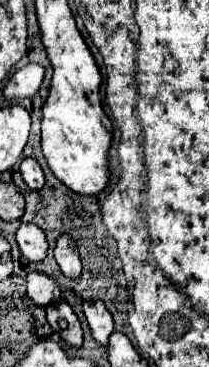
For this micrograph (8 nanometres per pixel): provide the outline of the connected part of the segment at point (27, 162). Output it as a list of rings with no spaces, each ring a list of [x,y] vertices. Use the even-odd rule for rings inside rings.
[[[33,157],[23,159],[23,163],[21,163],[21,175],[23,175],[27,187],[33,189],[33,191],[39,191],[43,187],[43,183],[45,183],[43,169],[39,167],[39,163]]]

